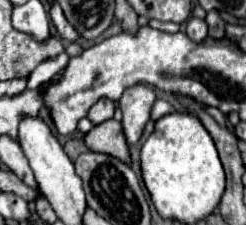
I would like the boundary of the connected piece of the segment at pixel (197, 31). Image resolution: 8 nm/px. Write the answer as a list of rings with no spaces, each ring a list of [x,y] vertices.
[[[192,16],[192,18],[186,22],[186,34],[188,34],[194,42],[202,42],[202,40],[208,36],[208,26],[206,26],[204,20]]]

